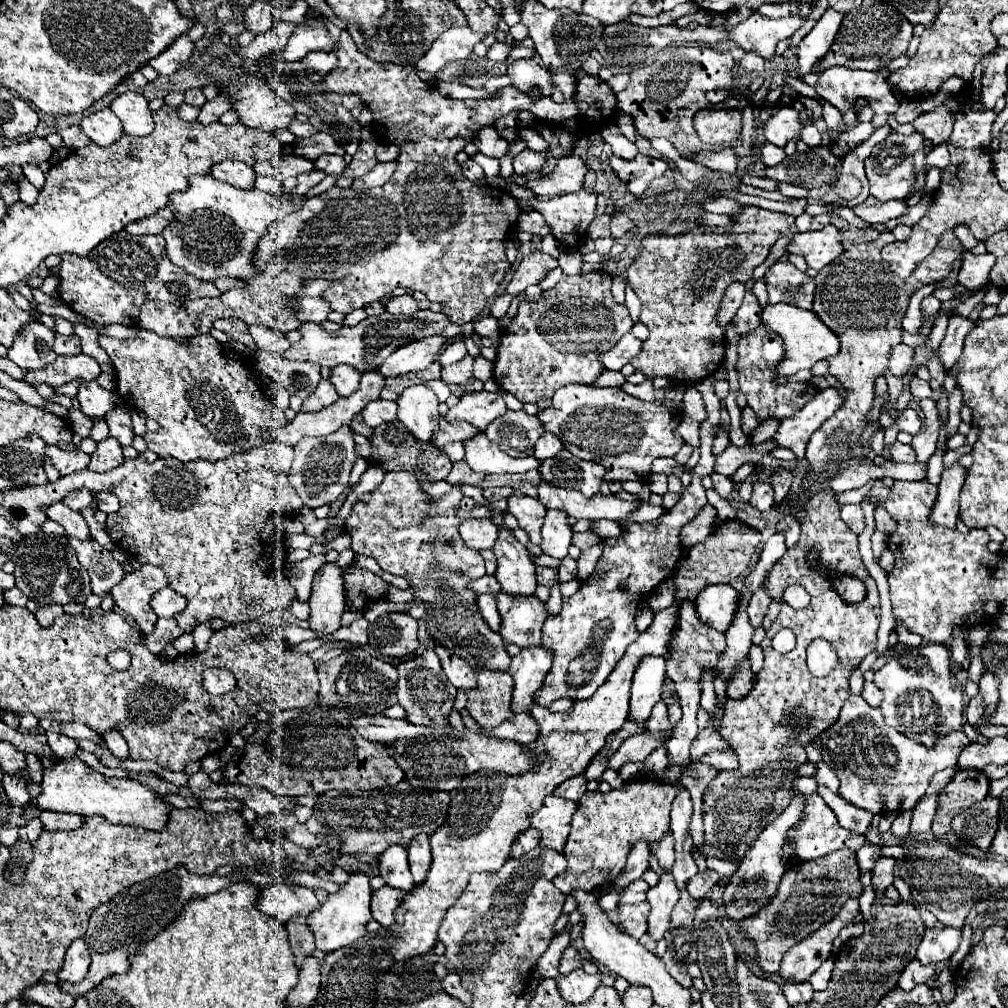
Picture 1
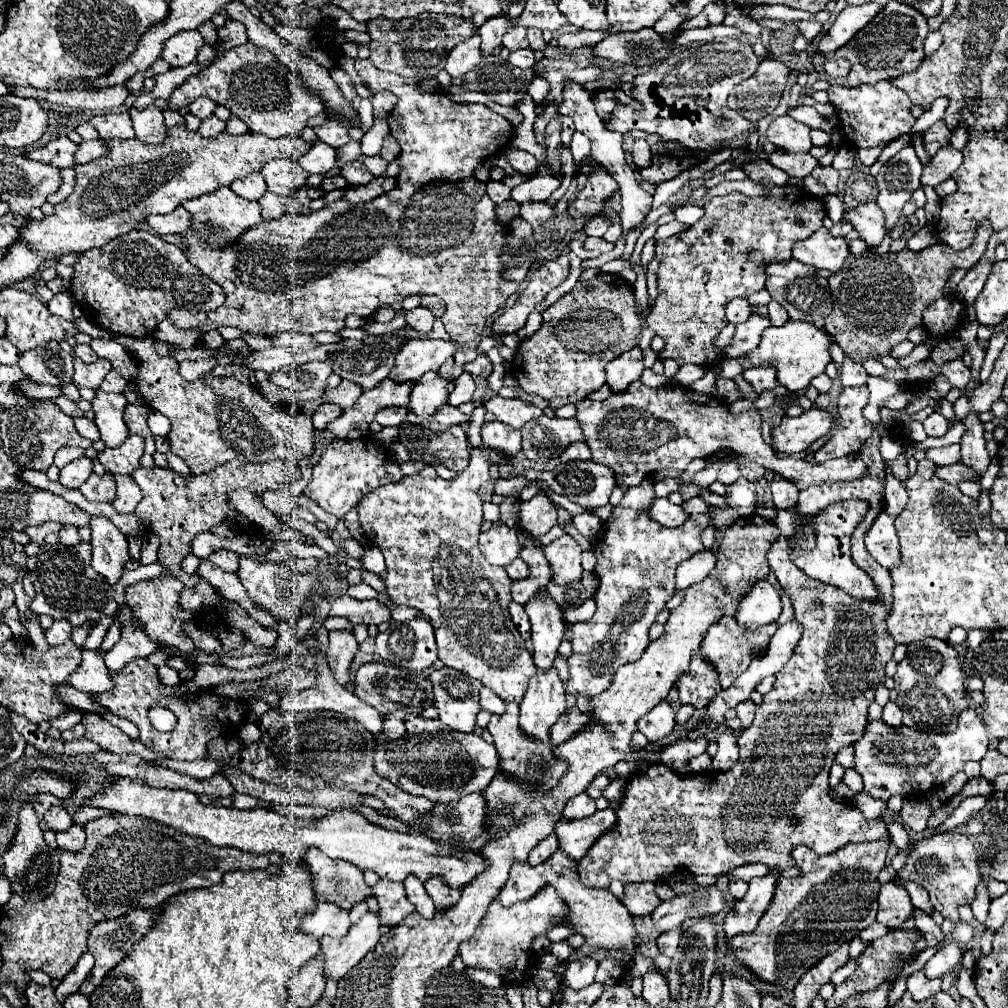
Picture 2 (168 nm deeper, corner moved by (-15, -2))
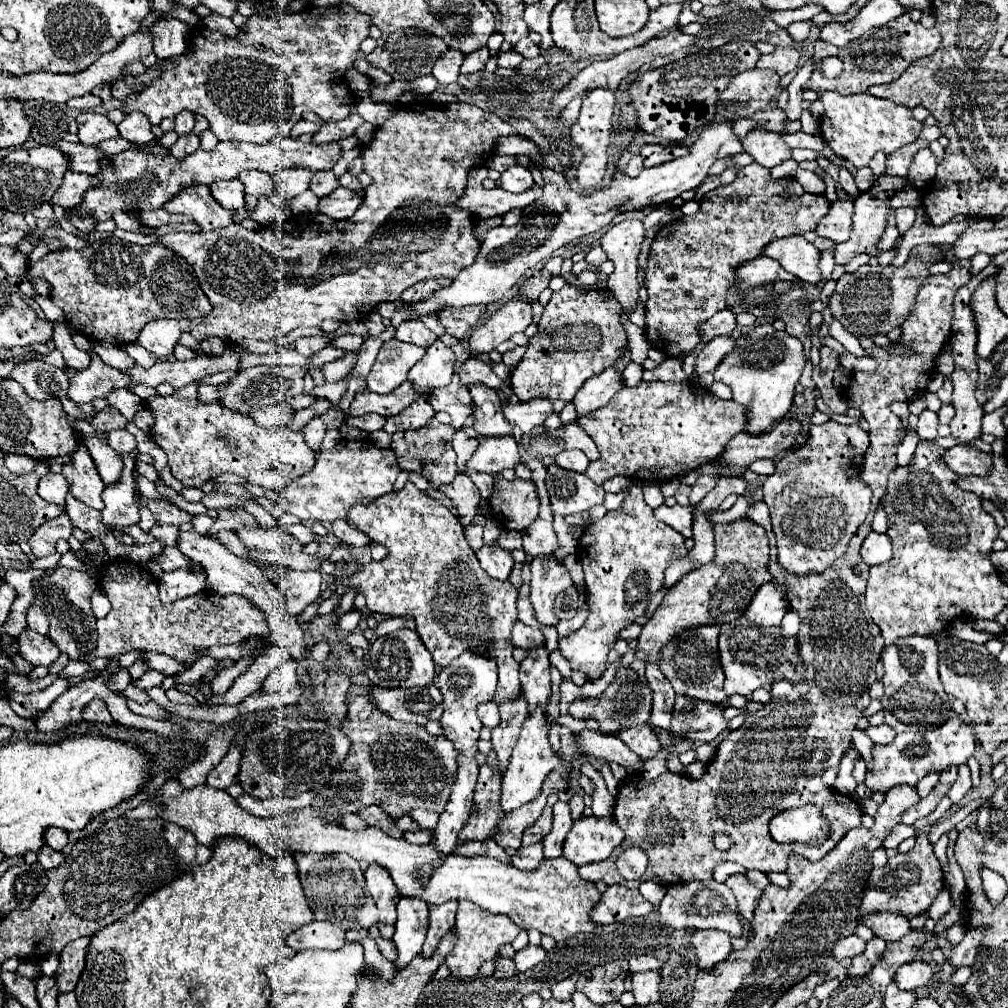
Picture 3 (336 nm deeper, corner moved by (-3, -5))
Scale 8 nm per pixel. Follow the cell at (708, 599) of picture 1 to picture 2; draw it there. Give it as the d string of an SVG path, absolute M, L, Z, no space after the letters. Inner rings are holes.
M760 580L752 586L748 596L740 600L736 620L748 630L756 630L758 626L776 622L780 612L782 602L776 588L768 580Z

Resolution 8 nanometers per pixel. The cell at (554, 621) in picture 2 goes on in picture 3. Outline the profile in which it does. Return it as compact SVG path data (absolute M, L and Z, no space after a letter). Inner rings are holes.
M538 645L538 647L530 647L526 653L528 653L526 659L520 663L522 693L530 711L534 711L538 705L542 705L544 709L550 697L548 649L546 645Z

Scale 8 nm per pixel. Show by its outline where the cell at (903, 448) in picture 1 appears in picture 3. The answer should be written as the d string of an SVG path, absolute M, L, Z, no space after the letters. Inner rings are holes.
M950 447L942 455L944 463L958 475L984 475L992 465L990 453L982 453L976 447Z

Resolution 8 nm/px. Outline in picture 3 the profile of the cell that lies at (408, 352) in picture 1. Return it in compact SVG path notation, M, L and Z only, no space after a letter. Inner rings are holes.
M390 339L380 347L380 353L368 375L368 389L374 393L390 393L402 381L416 361L424 357L426 349L398 339Z

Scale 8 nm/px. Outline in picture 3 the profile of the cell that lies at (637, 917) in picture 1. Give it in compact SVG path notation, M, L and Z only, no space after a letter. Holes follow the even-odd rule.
M692 881L692 883L670 885L666 889L662 903L656 909L660 913L660 921L672 929L710 929L714 927L714 929L728 931L732 937L742 935L742 927L736 917L738 913L736 899L728 891L726 885L720 885L716 881L708 881L708 883Z

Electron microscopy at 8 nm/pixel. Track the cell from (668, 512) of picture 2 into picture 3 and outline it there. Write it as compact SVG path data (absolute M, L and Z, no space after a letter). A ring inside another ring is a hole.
M660 505L654 509L654 517L670 527L674 527L676 531L680 531L686 537L692 537L692 507L682 507L682 505Z

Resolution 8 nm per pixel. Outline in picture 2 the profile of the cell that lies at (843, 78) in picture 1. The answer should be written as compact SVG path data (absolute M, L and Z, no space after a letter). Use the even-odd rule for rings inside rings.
M882 80L874 86L860 86L860 88L844 88L844 86L830 86L828 98L836 108L838 126L850 146L858 152L858 158L864 166L872 166L880 152L902 134L908 134L914 126L916 118L910 114L910 98L896 88L892 82Z

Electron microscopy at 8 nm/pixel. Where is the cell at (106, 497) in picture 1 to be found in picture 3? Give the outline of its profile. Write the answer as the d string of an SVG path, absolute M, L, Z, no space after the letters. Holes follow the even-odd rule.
M122 455L122 475L116 483L106 485L102 499L104 499L104 509L102 509L102 521L112 527L128 527L140 521L140 513L138 507L134 505L134 479L132 479L132 471L134 471L134 455Z

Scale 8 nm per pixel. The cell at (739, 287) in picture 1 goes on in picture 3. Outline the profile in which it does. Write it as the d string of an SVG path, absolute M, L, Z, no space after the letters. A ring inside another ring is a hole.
M724 309L724 311L718 311L714 317L710 317L706 323L704 323L704 339L702 341L710 341L718 335L730 335L736 327L736 319L734 319L734 313L730 309Z

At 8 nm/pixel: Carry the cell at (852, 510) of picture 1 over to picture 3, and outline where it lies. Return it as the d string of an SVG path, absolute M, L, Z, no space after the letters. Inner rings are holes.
M870 531L862 543L860 555L862 555L864 563L868 563L868 565L880 565L880 563L888 561L892 557L892 545L890 545L888 535Z

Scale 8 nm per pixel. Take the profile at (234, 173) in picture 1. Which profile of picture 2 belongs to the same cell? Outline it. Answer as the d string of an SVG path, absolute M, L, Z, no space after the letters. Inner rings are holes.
M254 172L246 178L234 180L230 184L230 188L234 194L238 194L244 200L260 200L266 192L266 182L264 182L264 176L260 172Z

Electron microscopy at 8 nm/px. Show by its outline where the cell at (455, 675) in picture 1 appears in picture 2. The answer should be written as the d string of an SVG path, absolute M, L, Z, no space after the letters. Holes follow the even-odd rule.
M482 686L482 690L480 690L480 706L482 706L482 710L486 710L490 714L504 712L504 700L500 700L500 696L496 696L486 686Z

